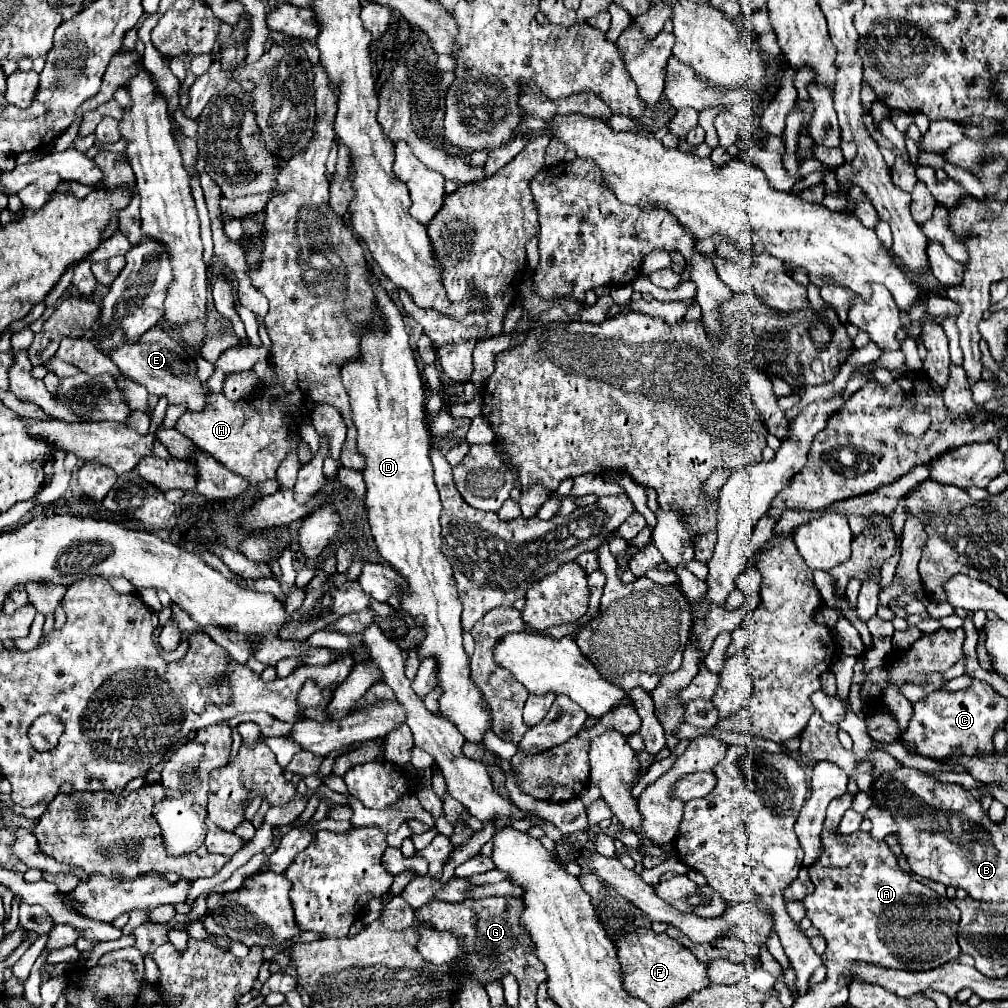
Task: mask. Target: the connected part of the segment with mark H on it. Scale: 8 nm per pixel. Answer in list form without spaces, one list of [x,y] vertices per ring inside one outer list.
[[[316,65],[312,71],[316,99],[314,137],[276,177],[284,193],[276,195],[266,207],[264,253],[258,269],[250,271],[252,285],[264,293],[270,303],[264,323],[272,341],[268,359],[274,381],[260,383],[250,397],[240,401],[230,401],[222,393],[210,393],[202,411],[186,411],[176,423],[176,429],[184,437],[202,451],[208,451],[230,471],[250,479],[252,485],[276,479],[276,471],[290,451],[298,453],[300,465],[312,461],[308,443],[292,441],[290,433],[298,429],[320,403],[334,405],[344,415],[348,427],[340,451],[340,465],[356,471],[366,467],[366,459],[358,455],[356,449],[356,427],[350,417],[340,369],[344,363],[358,361],[362,355],[354,327],[364,323],[368,329],[380,329],[382,315],[378,313],[376,295],[370,287],[372,273],[364,259],[364,251],[352,235],[352,229],[346,227],[342,217],[328,205],[328,181],[324,173],[336,137],[334,117],[338,93],[334,85],[330,85],[322,65]]]

